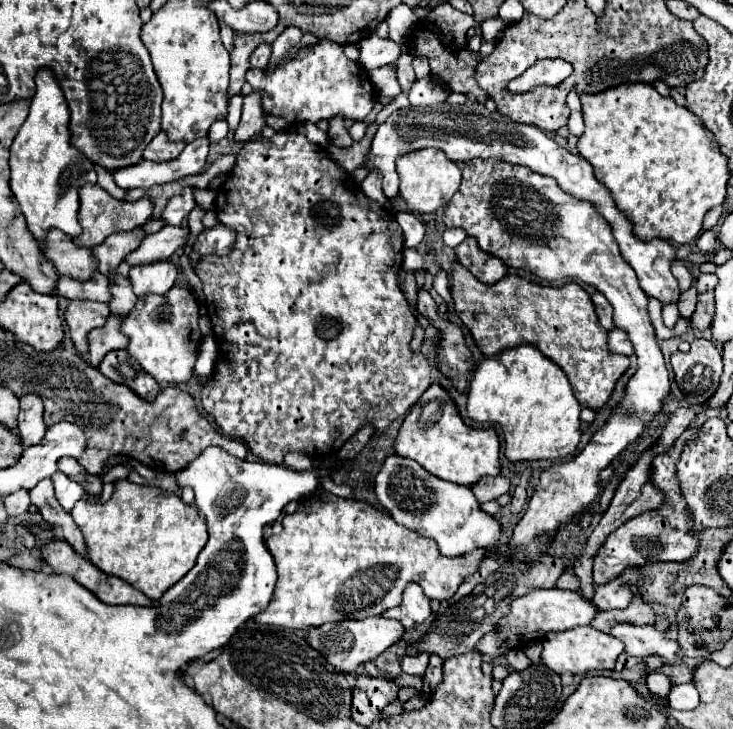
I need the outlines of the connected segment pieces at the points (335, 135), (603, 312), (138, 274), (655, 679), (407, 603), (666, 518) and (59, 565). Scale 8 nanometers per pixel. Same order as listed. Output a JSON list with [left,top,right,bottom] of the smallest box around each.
[[328,117,352,147],[592,291,616,331],[130,261,178,297],[646,673,670,697],[384,583,430,629],[594,427,700,585],[42,541,154,607]]

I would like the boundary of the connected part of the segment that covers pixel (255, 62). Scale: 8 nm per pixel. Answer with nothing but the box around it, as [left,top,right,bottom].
[250,45,272,69]

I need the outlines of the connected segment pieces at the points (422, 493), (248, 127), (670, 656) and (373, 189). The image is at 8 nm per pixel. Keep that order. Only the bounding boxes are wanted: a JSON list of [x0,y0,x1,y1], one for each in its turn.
[[374,455,500,557],[234,93,264,141],[610,623,678,663],[362,171,390,209]]

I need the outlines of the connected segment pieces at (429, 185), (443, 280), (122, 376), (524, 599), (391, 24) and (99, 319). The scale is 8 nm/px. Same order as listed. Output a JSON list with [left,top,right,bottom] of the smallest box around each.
[[396,147,462,213],[434,269,452,305],[100,349,160,401],[476,587,596,659],[386,3,418,43],[64,301,110,357]]

